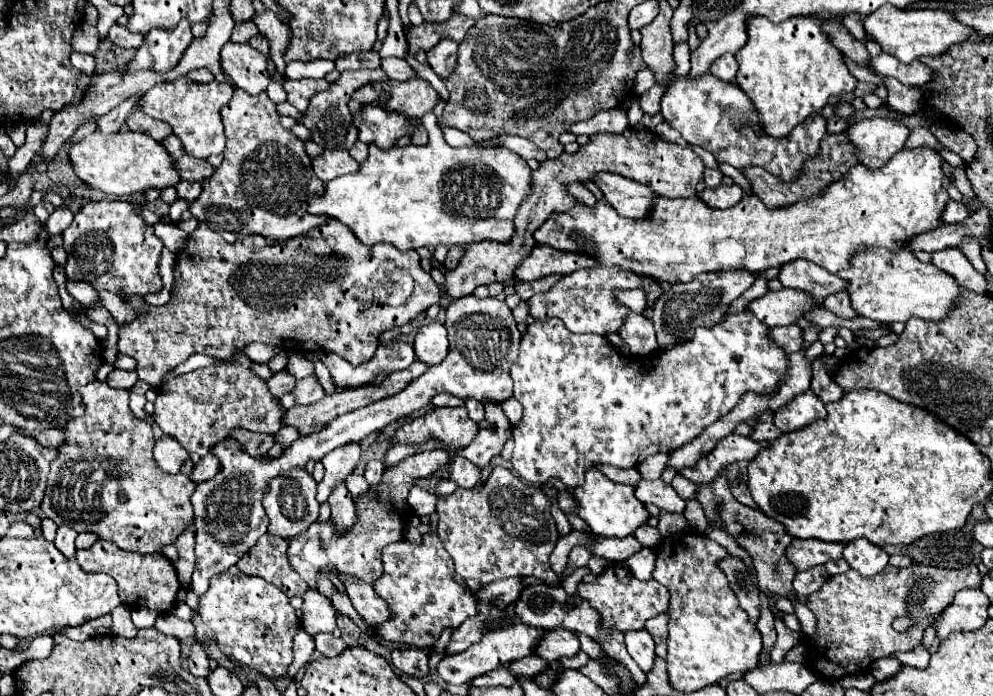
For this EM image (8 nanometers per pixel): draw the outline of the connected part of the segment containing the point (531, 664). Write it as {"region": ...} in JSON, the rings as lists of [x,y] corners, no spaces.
{"region":[[[529,655],[529,657],[523,657],[521,661],[515,661],[511,665],[511,673],[513,675],[539,675],[543,673],[545,669],[549,669],[549,661],[545,661],[543,657],[539,655]]]}

